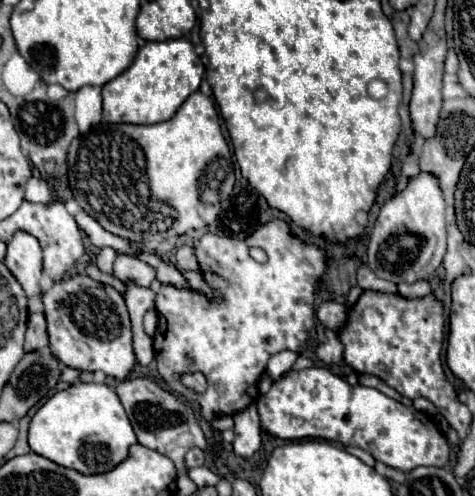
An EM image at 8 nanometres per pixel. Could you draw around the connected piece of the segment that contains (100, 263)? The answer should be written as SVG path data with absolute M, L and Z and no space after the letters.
M103 248L101 252L99 252L99 256L97 256L97 268L101 270L101 272L105 272L105 274L109 274L109 276L113 276L113 260L115 260L115 250L113 248Z

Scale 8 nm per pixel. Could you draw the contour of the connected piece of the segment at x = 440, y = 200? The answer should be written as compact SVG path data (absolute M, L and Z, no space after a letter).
M419 172L407 180L405 190L395 192L379 212L379 218L373 226L367 264L369 268L385 280L395 284L415 282L425 276L431 276L443 262L445 256L445 198L439 186L439 178L433 172Z

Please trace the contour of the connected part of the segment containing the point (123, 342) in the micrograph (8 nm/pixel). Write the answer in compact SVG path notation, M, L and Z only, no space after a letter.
M79 274L53 284L53 288L43 294L43 304L51 350L63 364L83 372L103 370L115 380L127 378L137 358L133 352L133 330L125 298L115 288Z

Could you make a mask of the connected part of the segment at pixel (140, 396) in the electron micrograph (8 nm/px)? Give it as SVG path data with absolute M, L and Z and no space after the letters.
M147 378L125 380L117 386L117 396L121 398L121 404L133 424L139 444L143 444L145 448L151 448L159 454L165 454L175 462L177 475L187 475L184 458L189 448L193 448L193 446L199 446L203 450L209 448L209 444L203 436L203 430L199 426L195 410L189 408L187 404L179 402L177 396L173 396L171 392L159 388L155 382L151 382Z

